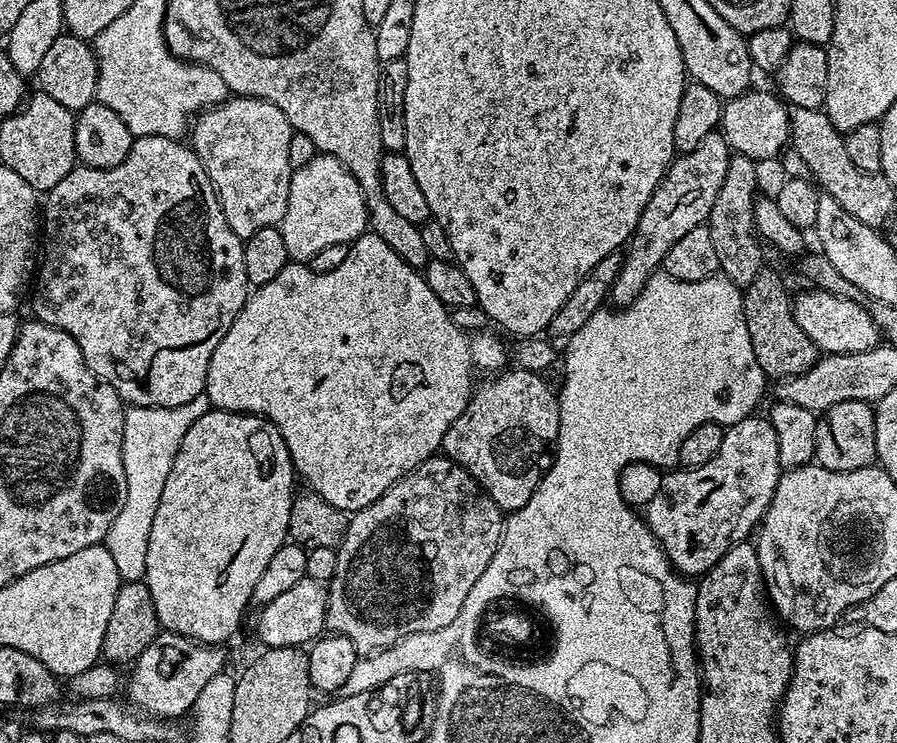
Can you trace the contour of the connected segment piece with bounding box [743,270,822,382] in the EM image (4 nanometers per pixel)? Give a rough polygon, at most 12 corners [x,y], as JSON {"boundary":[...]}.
{"boundary":[[765,270],[744,293],[754,358],[779,382],[822,353],[798,326],[788,288]]}

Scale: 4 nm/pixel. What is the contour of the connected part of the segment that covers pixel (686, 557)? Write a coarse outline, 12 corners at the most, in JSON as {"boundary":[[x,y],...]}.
{"boundary":[[753,414],[684,482],[674,536],[685,578],[757,531],[782,475],[779,436]]}

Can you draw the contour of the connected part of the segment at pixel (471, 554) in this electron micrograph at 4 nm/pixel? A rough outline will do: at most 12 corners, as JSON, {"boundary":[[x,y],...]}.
{"boundary":[[437,454],[351,513],[327,631],[450,626],[504,535]]}

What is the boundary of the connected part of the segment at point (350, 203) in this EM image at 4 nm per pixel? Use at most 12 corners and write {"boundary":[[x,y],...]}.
{"boundary":[[338,158],[293,171],[278,227],[289,261],[369,231],[366,198]]}

